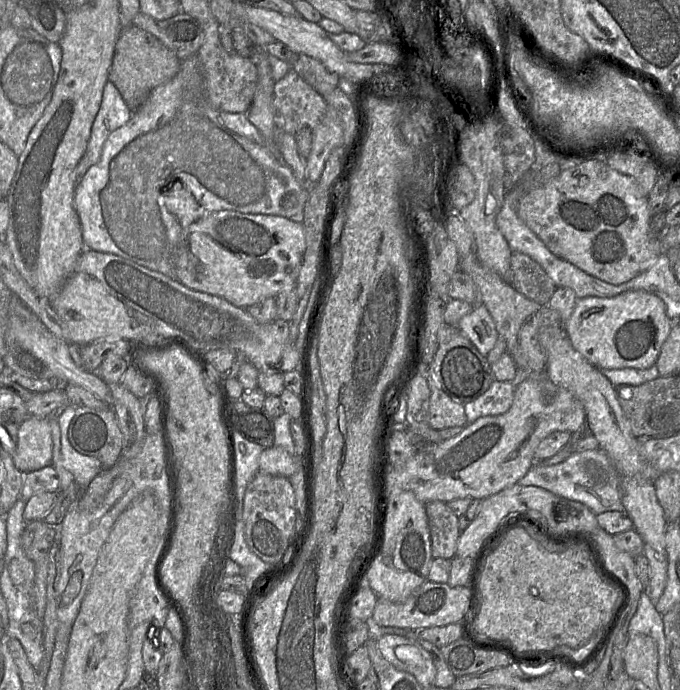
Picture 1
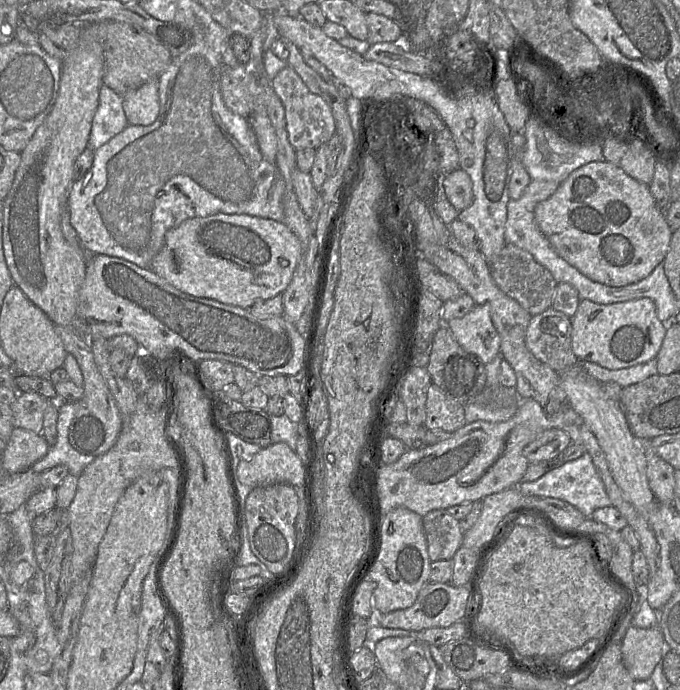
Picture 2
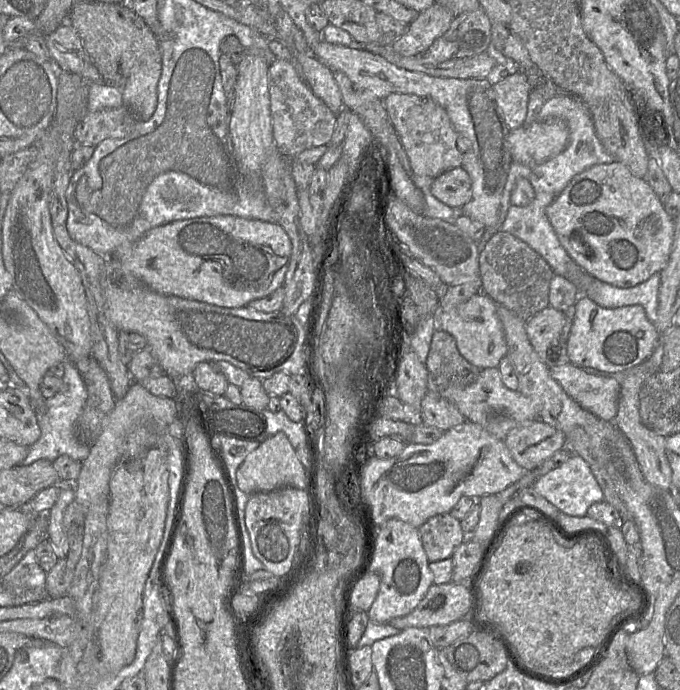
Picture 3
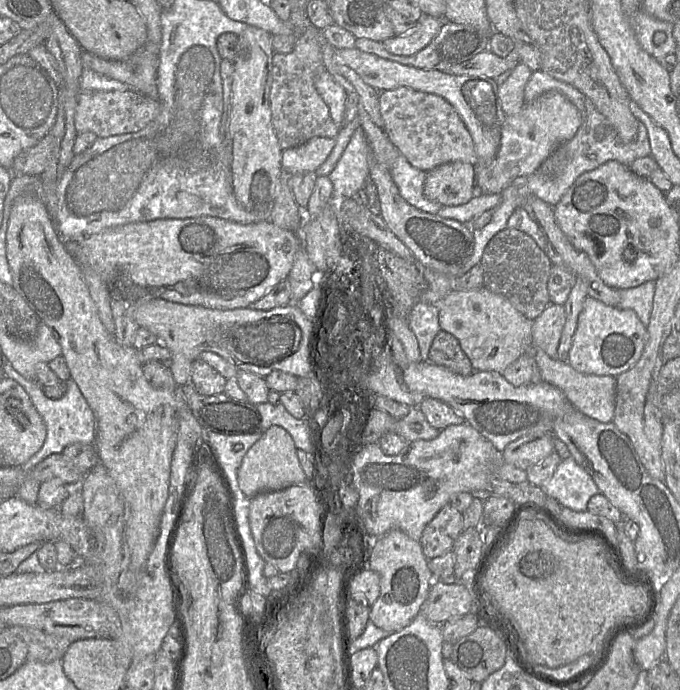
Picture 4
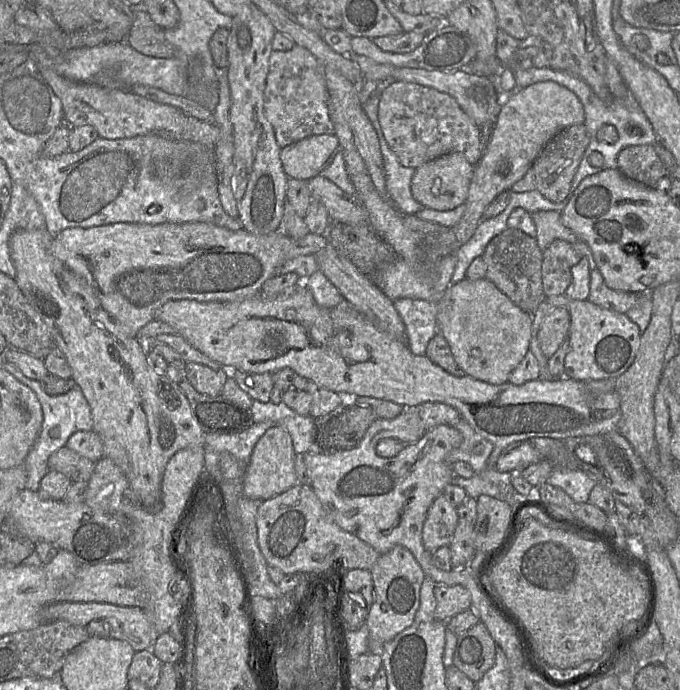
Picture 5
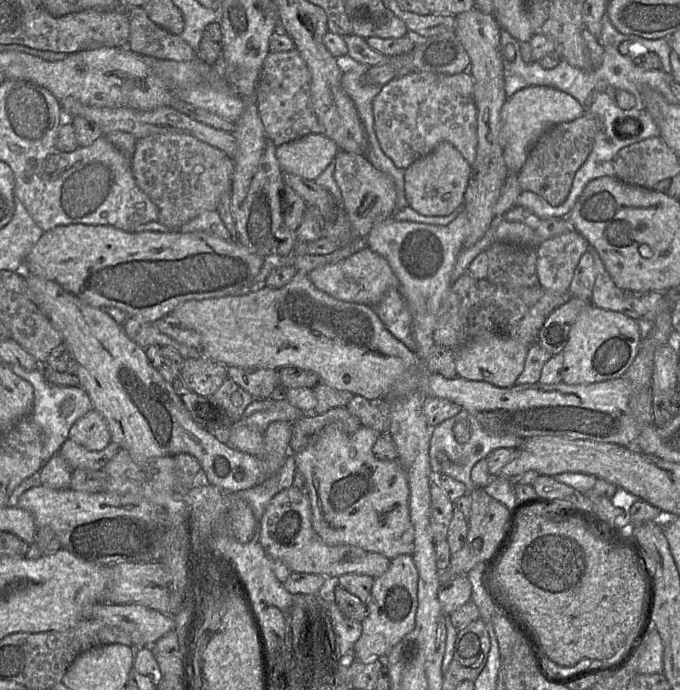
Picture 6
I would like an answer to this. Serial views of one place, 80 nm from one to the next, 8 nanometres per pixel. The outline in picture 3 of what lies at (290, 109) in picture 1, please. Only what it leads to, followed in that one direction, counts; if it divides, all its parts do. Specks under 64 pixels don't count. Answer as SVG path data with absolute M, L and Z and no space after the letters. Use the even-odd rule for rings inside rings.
M277 58L270 65L269 92L273 137L283 156L292 158L308 148L330 143L337 116L312 92L289 60Z

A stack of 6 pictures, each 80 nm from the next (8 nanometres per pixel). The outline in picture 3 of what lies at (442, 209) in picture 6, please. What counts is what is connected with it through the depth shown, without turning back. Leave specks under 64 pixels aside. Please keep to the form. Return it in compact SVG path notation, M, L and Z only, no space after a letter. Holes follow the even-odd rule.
M462 167L447 170L433 179L431 193L447 206L461 208L472 198L470 176Z

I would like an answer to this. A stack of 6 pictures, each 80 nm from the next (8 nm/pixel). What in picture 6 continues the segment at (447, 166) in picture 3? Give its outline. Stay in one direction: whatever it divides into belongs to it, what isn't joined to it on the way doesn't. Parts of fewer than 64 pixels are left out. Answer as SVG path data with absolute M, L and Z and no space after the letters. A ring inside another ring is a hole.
M410 71L383 85L373 100L373 119L382 151L398 168L406 169L442 141L454 145L470 165L475 162L478 145L475 102L442 84L433 72Z

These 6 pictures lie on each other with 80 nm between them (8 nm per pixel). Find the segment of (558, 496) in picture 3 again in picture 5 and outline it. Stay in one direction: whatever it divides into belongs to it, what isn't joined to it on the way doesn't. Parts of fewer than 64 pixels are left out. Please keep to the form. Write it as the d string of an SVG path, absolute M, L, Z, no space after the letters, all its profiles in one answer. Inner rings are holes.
M554 468L546 481L565 491L575 502L586 503L597 482L581 470Z

